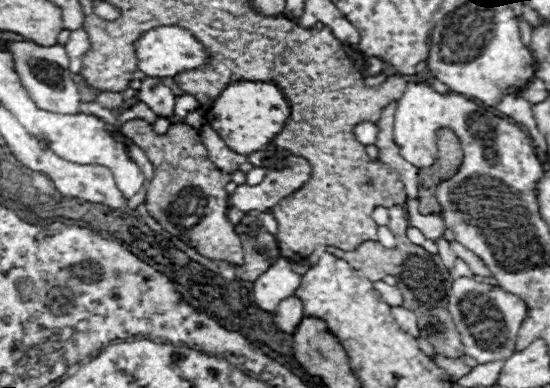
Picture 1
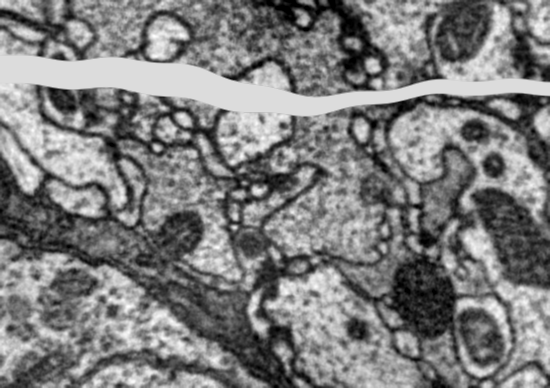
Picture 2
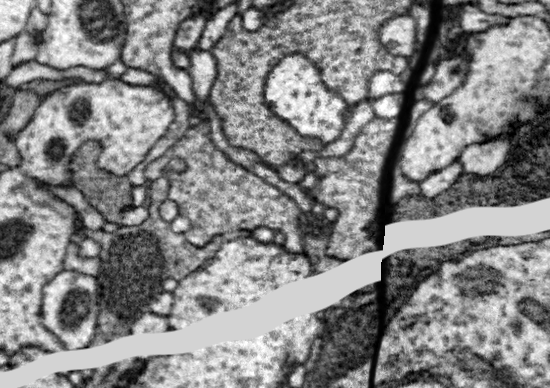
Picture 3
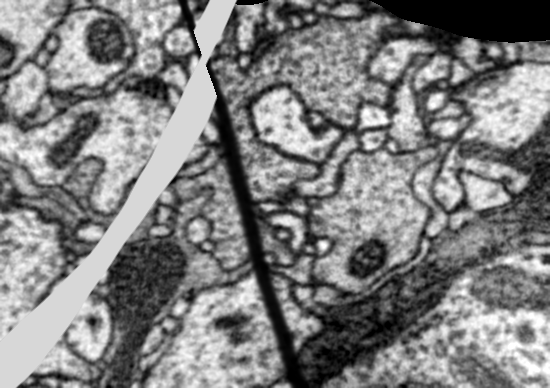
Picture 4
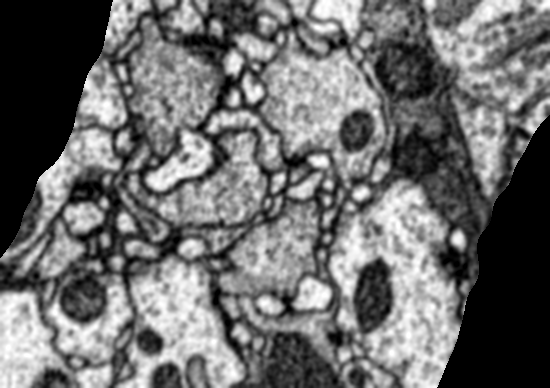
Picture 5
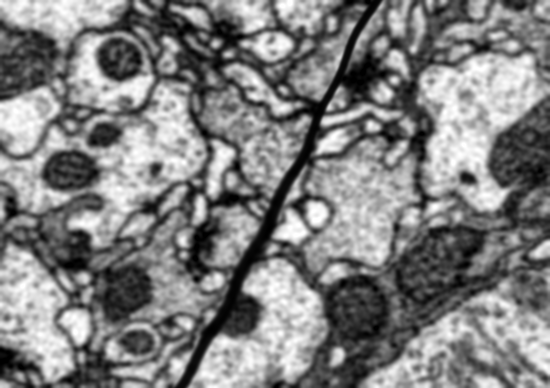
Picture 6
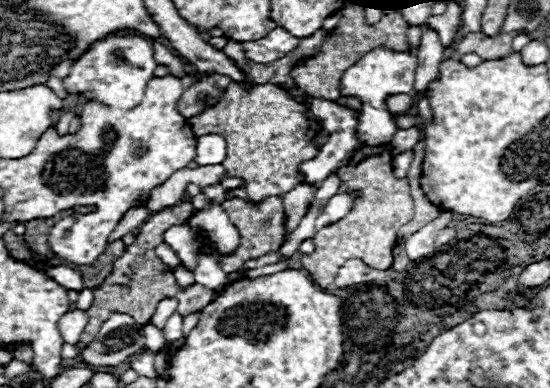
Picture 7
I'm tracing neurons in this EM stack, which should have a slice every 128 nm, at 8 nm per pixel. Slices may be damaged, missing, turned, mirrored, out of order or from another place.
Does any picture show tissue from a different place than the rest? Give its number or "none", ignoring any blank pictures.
none

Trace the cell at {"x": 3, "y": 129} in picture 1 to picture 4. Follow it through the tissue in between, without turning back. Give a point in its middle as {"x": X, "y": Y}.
{"x": 457, "y": 219}

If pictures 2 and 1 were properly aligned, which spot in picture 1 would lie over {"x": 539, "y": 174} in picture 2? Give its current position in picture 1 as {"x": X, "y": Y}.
{"x": 539, "y": 171}

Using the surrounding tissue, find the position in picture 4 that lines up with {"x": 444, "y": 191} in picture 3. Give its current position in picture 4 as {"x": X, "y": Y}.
{"x": 468, "y": 215}

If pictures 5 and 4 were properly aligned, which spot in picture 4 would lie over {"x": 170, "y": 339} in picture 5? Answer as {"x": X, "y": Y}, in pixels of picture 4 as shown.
{"x": 106, "y": 140}

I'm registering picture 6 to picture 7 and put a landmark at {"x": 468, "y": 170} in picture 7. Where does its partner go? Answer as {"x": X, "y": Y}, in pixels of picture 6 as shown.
{"x": 459, "y": 165}

